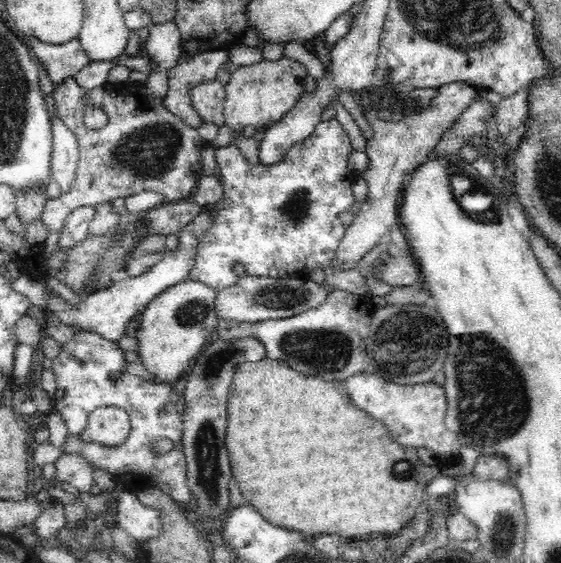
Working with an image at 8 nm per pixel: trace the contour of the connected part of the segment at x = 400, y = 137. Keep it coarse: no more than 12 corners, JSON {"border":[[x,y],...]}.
{"border":[[448,83],[373,127],[368,193],[328,268],[356,267],[399,225],[404,181],[482,90]]}

